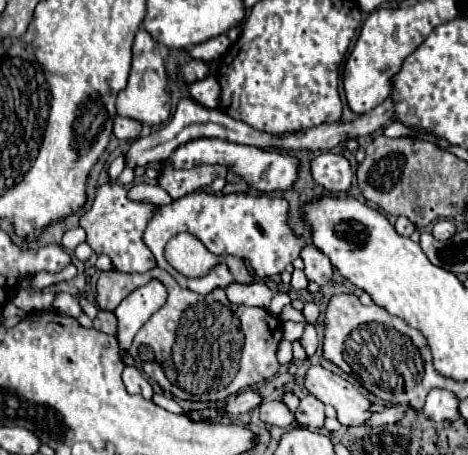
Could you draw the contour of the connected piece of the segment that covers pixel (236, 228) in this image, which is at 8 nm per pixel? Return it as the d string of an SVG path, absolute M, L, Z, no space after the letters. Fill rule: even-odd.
M194 191L194 193L188 193L188 195L180 197L180 199L174 199L174 201L168 203L168 205L160 205L160 207L156 207L152 219L148 221L142 239L144 239L144 243L150 247L150 251L154 253L154 257L156 257L156 261L158 261L158 267L166 269L166 271L178 281L178 285L188 287L188 289L192 289L192 291L196 291L196 293L202 293L202 295L206 295L206 293L212 291L214 287L228 287L234 279L232 279L232 275L230 275L230 271L228 271L226 265L214 267L208 275L204 275L204 277L200 277L200 279L190 279L190 277L184 277L184 275L176 273L176 271L168 265L168 261L164 259L164 245L174 237L174 231L178 231L178 233L184 233L184 231L186 231L186 233L196 235L196 237L208 247L210 253L216 253L216 255L234 255L234 257L238 257L238 259L248 261L250 267L254 269L254 273L256 273L258 277L262 277L262 279L272 279L272 277L280 275L280 273L286 269L286 265L292 263L292 261L300 255L302 247L306 245L306 237L296 235L296 233L292 231L290 221L288 221L288 201L282 199L282 197L268 197L268 195L264 195L264 193L262 193L262 195L248 195L248 193L210 195L210 193L204 193L204 191Z

